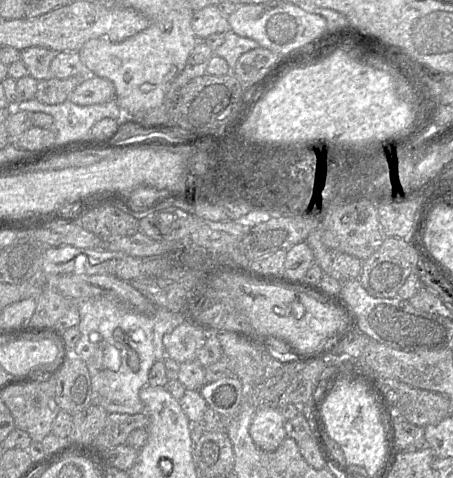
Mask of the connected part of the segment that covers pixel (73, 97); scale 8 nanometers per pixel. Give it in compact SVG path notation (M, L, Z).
M85 75L68 99L79 106L102 104L115 100L115 88L107 79Z

